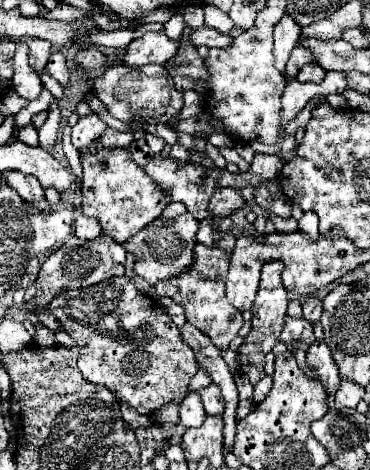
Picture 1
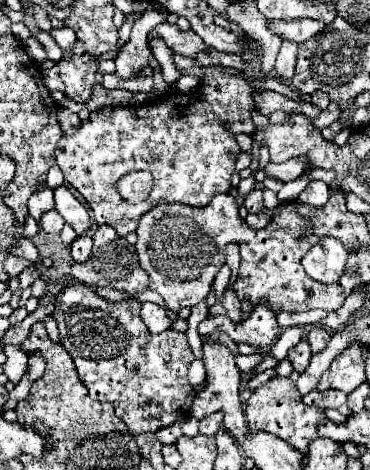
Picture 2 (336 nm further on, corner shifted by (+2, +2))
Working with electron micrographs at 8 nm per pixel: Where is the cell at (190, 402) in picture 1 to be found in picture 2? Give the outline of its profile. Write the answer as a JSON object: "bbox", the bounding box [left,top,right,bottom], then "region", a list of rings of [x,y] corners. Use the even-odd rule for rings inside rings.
{"bbox":[200,412,224,436],"region":[[[214,412],[206,418],[200,420],[200,434],[206,434],[206,436],[214,436],[218,430],[222,430],[224,422],[224,414],[222,412]]]}

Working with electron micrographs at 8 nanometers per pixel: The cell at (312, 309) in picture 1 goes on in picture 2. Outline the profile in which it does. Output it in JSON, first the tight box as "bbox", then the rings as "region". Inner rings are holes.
{"bbox":[306,326,330,352],"region":[[[314,326],[306,334],[306,340],[312,346],[312,352],[322,352],[328,346],[328,342],[330,342],[330,332],[324,330],[324,328],[320,328],[320,326]]]}

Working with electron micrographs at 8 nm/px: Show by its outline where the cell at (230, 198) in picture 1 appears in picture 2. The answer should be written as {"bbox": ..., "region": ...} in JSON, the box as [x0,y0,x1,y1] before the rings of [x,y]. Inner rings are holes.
{"bbox":[264,158,310,182],"region":[[[290,158],[282,164],[274,164],[274,162],[268,162],[268,166],[264,168],[264,172],[268,176],[274,176],[282,182],[290,182],[290,180],[296,180],[298,176],[302,176],[310,166],[306,166],[306,158]]]}

